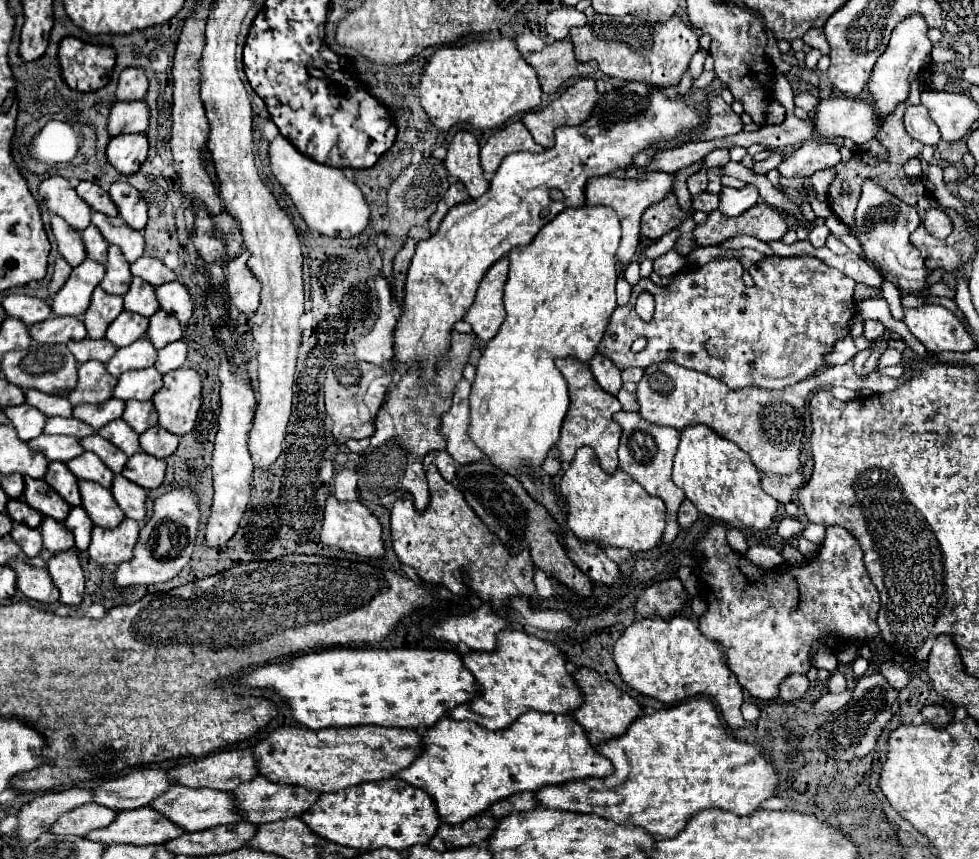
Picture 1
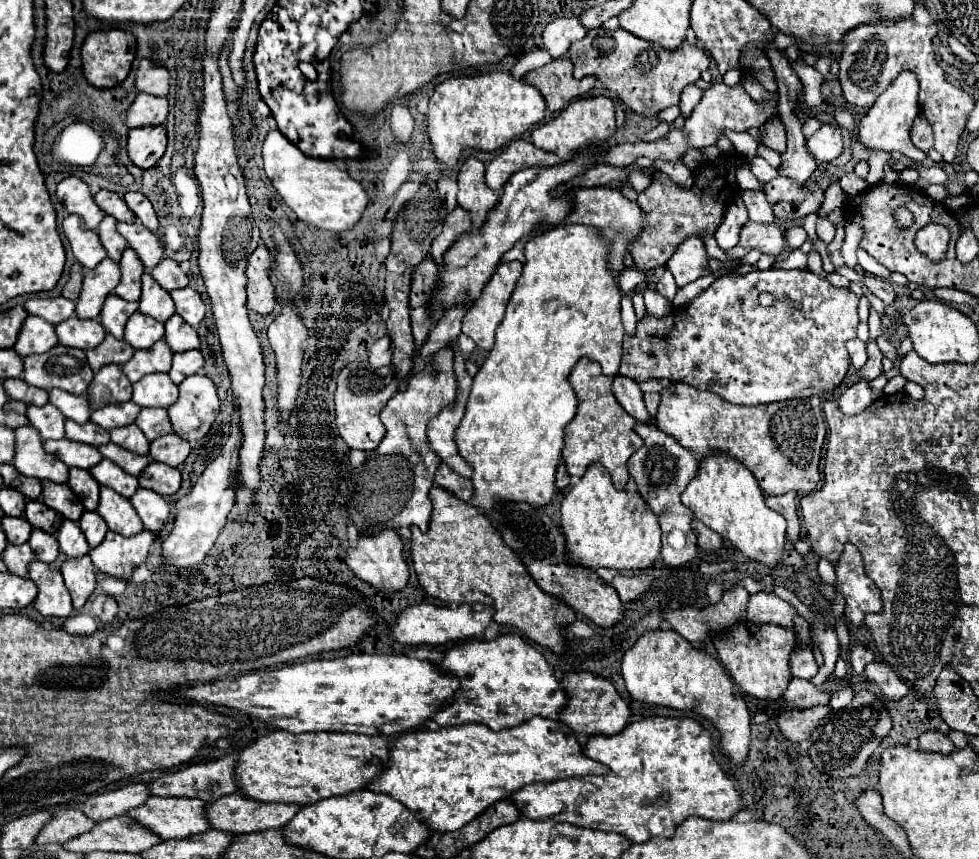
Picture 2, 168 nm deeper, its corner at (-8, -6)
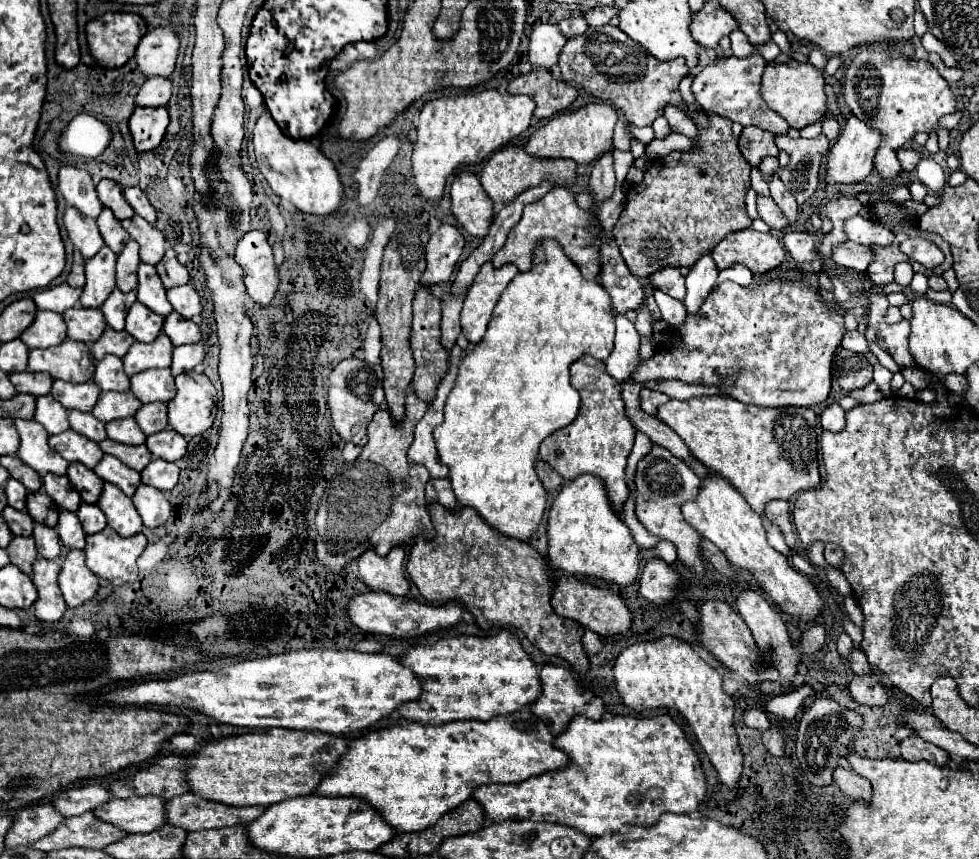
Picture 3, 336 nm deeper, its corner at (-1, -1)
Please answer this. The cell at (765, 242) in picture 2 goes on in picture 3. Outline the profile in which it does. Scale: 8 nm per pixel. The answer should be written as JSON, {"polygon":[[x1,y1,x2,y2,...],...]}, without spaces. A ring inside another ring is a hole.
{"polygon":[[752,226,728,234,728,238,712,250,718,270,730,268,732,264,744,264,754,274,764,274,776,268,784,260,784,254,784,246,776,234,764,234]]}

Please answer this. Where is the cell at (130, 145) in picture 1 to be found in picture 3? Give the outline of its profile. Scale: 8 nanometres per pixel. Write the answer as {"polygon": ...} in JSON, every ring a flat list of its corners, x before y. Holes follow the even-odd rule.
{"polygon":[[136,108,128,126,134,138,136,152,150,152,164,138,164,132,168,126,168,110,166,108,158,108,158,110]]}

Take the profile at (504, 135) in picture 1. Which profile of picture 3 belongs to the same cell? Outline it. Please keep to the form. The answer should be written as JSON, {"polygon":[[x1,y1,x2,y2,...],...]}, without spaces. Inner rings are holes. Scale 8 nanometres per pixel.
{"polygon":[[508,144,500,150,496,150,490,160,486,162,482,174,480,174,480,184,486,190,486,194,494,200,494,202,502,202,508,204,512,198,516,198,522,190,530,188,530,186,538,186,542,180,550,180,558,186,568,186,572,184,576,178,576,162,574,160,566,160,566,158,534,158,530,156,524,148]]}

